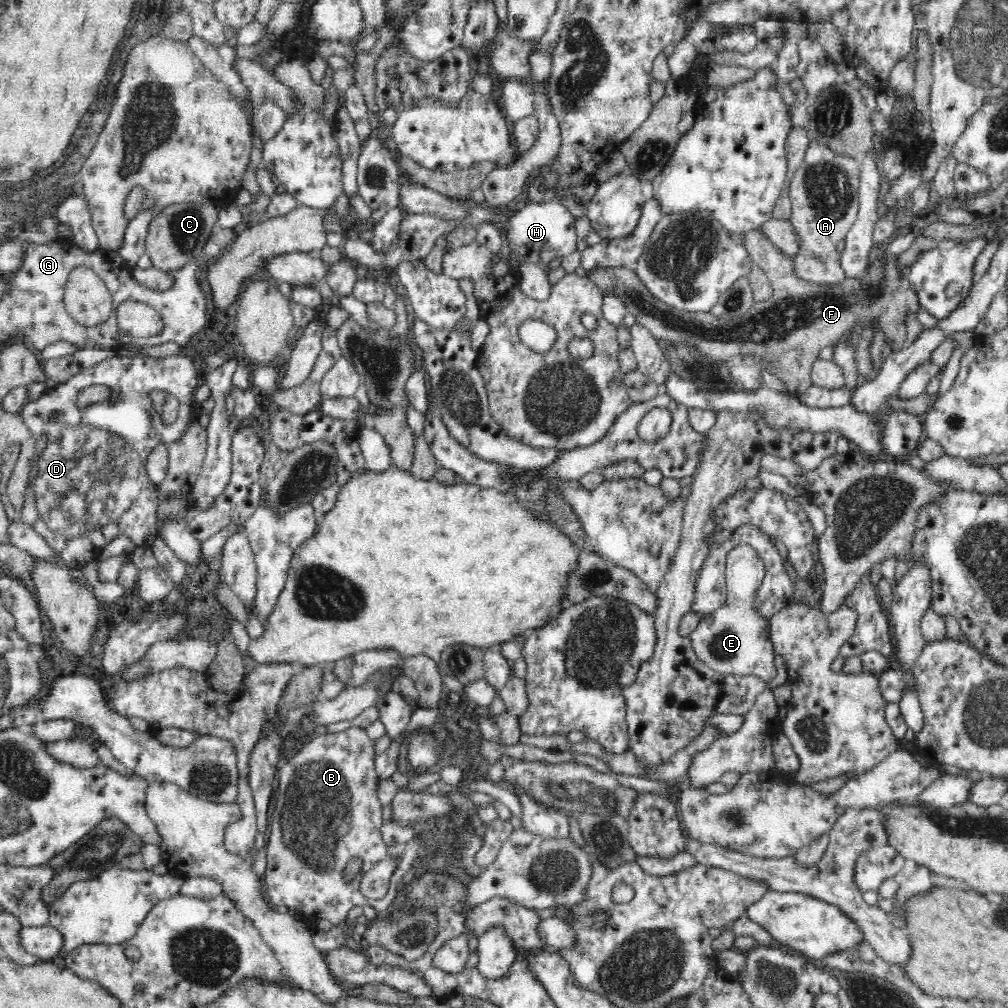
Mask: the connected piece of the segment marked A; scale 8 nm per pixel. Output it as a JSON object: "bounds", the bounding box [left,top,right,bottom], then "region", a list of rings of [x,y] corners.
{"bounds":[790,141,860,282],"region":[[[811,141],[802,164],[791,178],[790,222],[804,241],[802,254],[795,257],[797,271],[808,280],[836,282],[845,276],[840,266],[840,253],[836,248],[856,224],[860,214],[860,168],[860,161],[840,157],[821,142]]]}

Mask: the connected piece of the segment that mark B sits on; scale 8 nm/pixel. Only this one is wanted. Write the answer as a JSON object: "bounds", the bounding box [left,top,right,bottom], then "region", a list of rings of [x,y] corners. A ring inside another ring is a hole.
{"bounds":[264,726,434,924],"region":[[[352,726],[332,734],[319,733],[280,768],[276,810],[272,812],[272,834],[266,846],[268,864],[264,875],[265,891],[277,906],[296,909],[304,919],[322,918],[331,924],[340,924],[344,922],[352,906],[370,905],[376,909],[377,918],[384,920],[393,911],[394,898],[398,898],[397,888],[402,886],[408,866],[416,867],[419,863],[424,865],[425,859],[428,859],[429,853],[434,850],[433,846],[415,847],[413,842],[390,850],[382,844],[380,827],[385,819],[377,799],[379,779],[374,771],[373,745],[374,741],[367,738],[362,727]],[[354,856],[365,860],[365,865],[356,878],[347,883],[341,873]],[[385,861],[394,861],[395,865],[384,898],[374,900],[364,897],[359,889],[363,877],[367,871],[373,870]]]}

